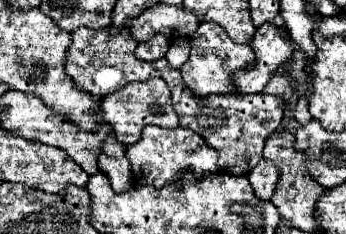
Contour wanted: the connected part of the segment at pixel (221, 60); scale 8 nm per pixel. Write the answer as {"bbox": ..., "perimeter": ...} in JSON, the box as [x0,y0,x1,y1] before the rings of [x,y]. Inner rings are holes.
{"bbox":[180,23,256,97],"perimeter":[[[200,23],[196,33],[190,37],[190,45],[192,45],[190,59],[182,65],[180,73],[186,87],[198,97],[208,97],[210,93],[216,93],[216,95],[238,93],[234,85],[234,73],[248,69],[256,63],[252,45],[234,43],[218,23]]]}

